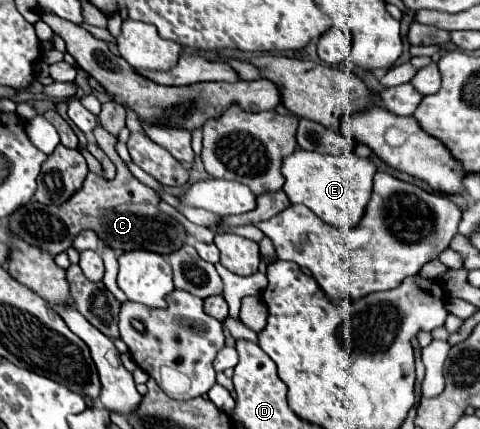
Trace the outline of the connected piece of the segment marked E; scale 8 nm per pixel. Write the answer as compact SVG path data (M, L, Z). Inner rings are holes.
M296 149L282 163L282 175L286 177L284 191L290 197L290 201L306 205L324 223L342 231L354 229L362 219L366 203L370 201L374 173L376 173L374 163L354 153L322 155L316 151Z

